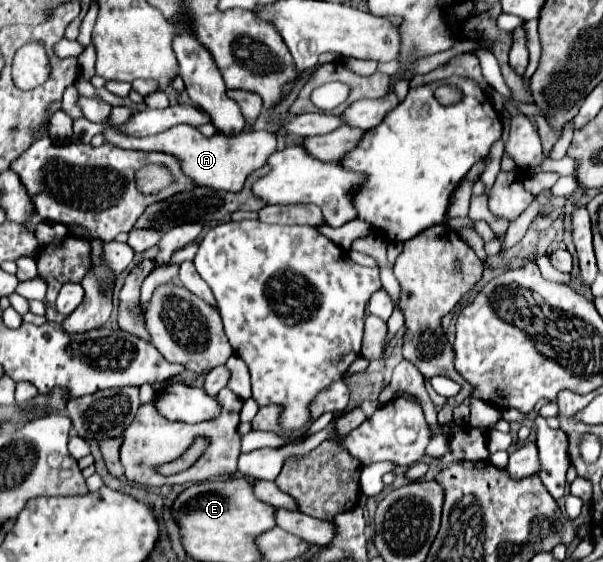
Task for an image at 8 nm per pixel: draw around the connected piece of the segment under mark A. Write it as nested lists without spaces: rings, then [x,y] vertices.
[[[113,126],[105,128],[107,142],[119,146],[119,148],[131,148],[131,150],[145,150],[145,152],[165,152],[171,154],[181,162],[181,172],[195,184],[195,186],[207,186],[213,190],[241,190],[243,182],[251,172],[261,168],[267,162],[267,156],[277,150],[275,134],[265,130],[241,132],[239,136],[223,136],[221,132],[215,132],[213,136],[205,138],[197,128],[193,126],[173,126],[157,136],[147,138],[133,138],[127,134],[117,132]]]

